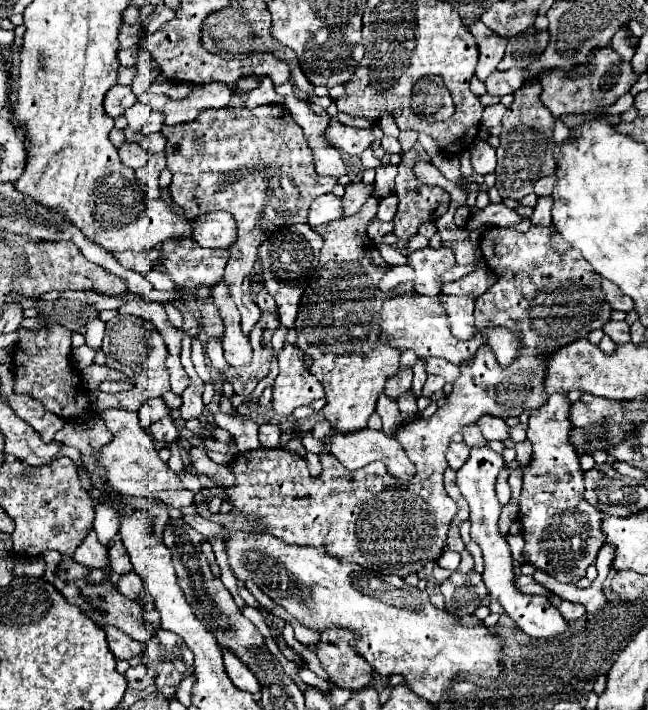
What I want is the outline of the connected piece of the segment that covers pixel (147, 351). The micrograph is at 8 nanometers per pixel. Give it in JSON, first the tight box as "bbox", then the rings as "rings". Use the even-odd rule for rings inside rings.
{"bbox":[89,318,170,415],"rings":[[[120,318],[110,320],[104,332],[104,344],[102,350],[106,354],[106,366],[120,370],[122,374],[130,376],[134,380],[134,388],[129,391],[115,394],[102,391],[90,392],[89,399],[93,412],[97,415],[111,408],[124,408],[130,412],[136,412],[148,398],[162,396],[170,390],[170,374],[164,366],[164,360],[168,356],[166,344],[160,336],[160,332],[150,324],[150,320],[140,320],[140,326],[122,326],[124,322]]]}

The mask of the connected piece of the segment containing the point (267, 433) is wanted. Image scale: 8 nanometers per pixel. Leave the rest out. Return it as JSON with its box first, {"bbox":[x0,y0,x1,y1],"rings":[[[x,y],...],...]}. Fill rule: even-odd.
{"bbox":[258,424,282,448],"rings":[[[262,424],[260,430],[258,430],[258,434],[260,434],[262,446],[264,446],[264,448],[270,448],[270,446],[278,446],[278,444],[280,444],[282,430],[280,430],[280,426],[276,426],[276,424]]]}

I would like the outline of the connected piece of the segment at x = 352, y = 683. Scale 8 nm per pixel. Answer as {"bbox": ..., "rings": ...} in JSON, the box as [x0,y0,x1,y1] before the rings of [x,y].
{"bbox":[314,628,374,690],"rings":[[[326,628],[318,636],[320,640],[314,644],[314,652],[332,682],[352,690],[370,684],[374,670],[354,648],[354,632],[348,628]]]}

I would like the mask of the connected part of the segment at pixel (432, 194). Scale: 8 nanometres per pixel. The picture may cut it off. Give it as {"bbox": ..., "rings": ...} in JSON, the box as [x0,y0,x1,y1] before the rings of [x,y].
{"bbox":[394,142,450,242],"rings":[[[416,142],[408,152],[402,154],[402,162],[398,164],[396,196],[398,196],[400,204],[398,204],[398,212],[394,216],[394,234],[402,242],[408,242],[418,232],[420,224],[424,224],[424,222],[436,222],[448,210],[448,206],[450,206],[450,196],[448,196],[448,192],[444,188],[440,188],[440,186],[428,186],[428,184],[420,182],[414,176],[414,166],[416,166],[418,160],[430,162],[430,154],[422,148],[420,142]]]}

